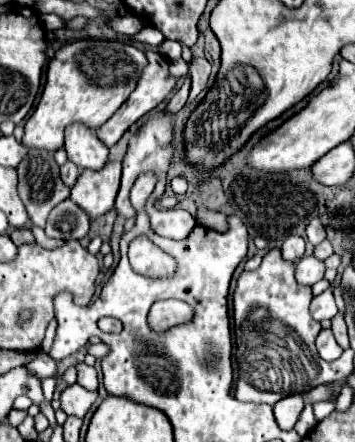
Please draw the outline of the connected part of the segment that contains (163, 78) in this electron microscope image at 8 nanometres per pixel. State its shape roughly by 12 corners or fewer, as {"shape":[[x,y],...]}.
{"shape":[[144,50],[148,64],[134,94],[96,128],[106,146],[152,112],[176,88],[164,54]]}

